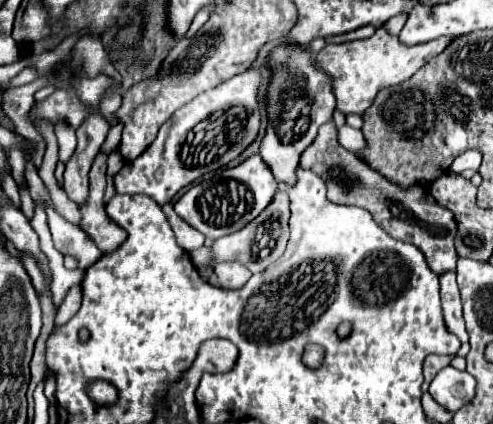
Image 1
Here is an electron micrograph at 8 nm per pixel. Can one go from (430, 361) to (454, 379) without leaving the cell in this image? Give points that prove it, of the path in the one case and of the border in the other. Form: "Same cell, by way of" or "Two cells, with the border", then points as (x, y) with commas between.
Two cells, with the border (430, 383), (442, 368), (445, 368), (446, 366), (448, 366), (448, 364), (450, 364)

